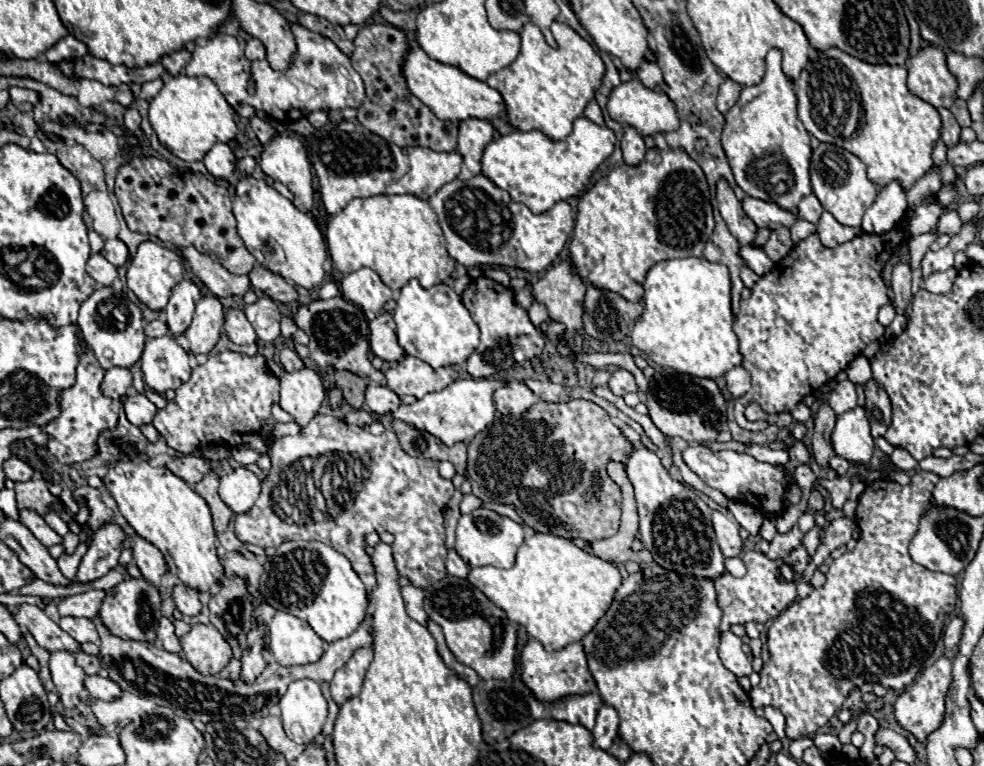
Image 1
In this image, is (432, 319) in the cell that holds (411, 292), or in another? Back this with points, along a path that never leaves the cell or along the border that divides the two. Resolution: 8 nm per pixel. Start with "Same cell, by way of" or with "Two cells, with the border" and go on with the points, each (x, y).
Same cell, by way of (414, 302), (434, 316)

